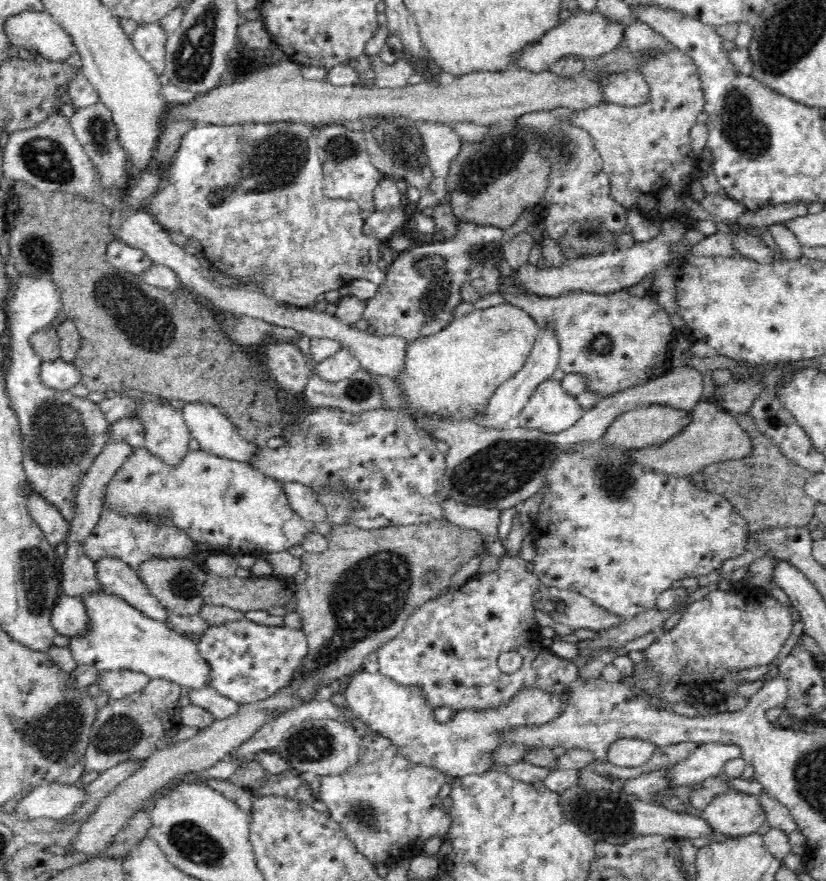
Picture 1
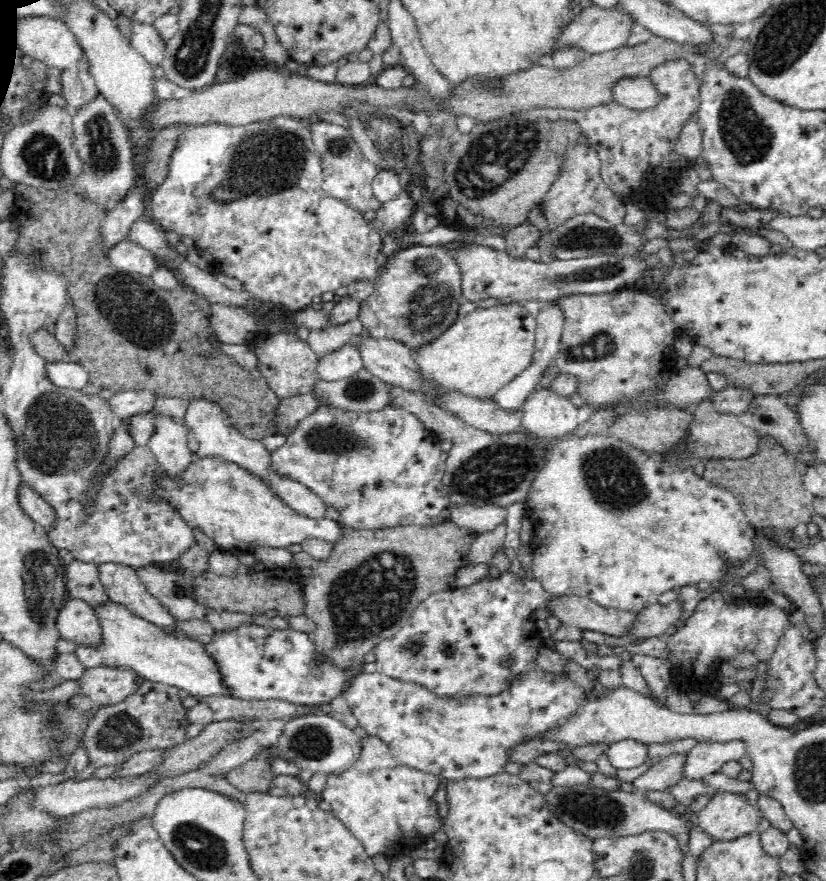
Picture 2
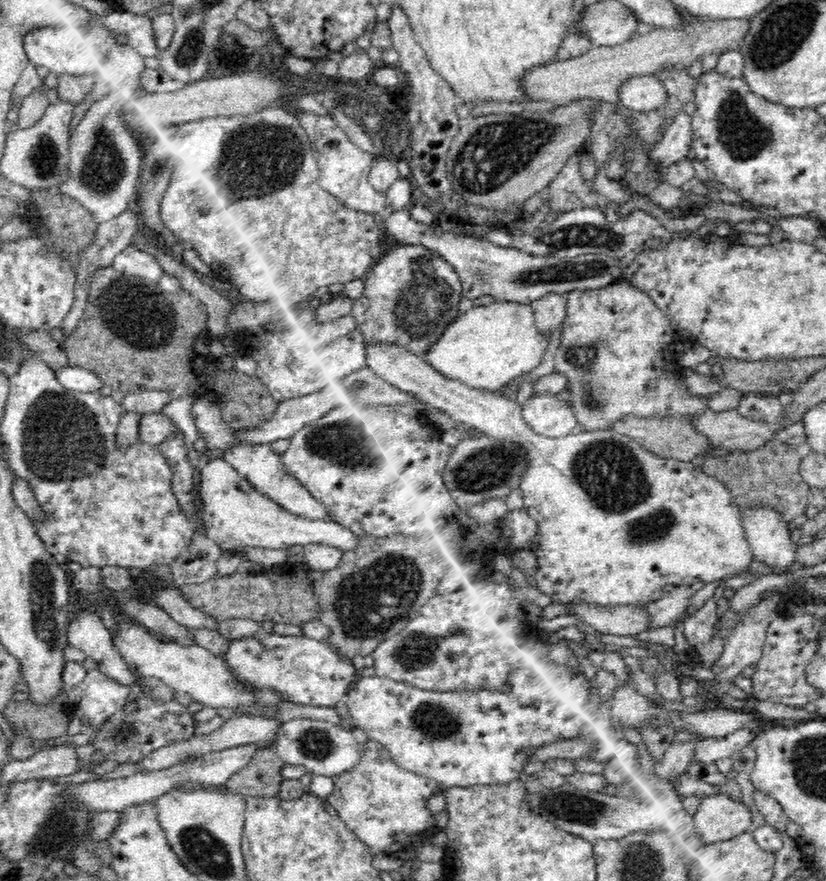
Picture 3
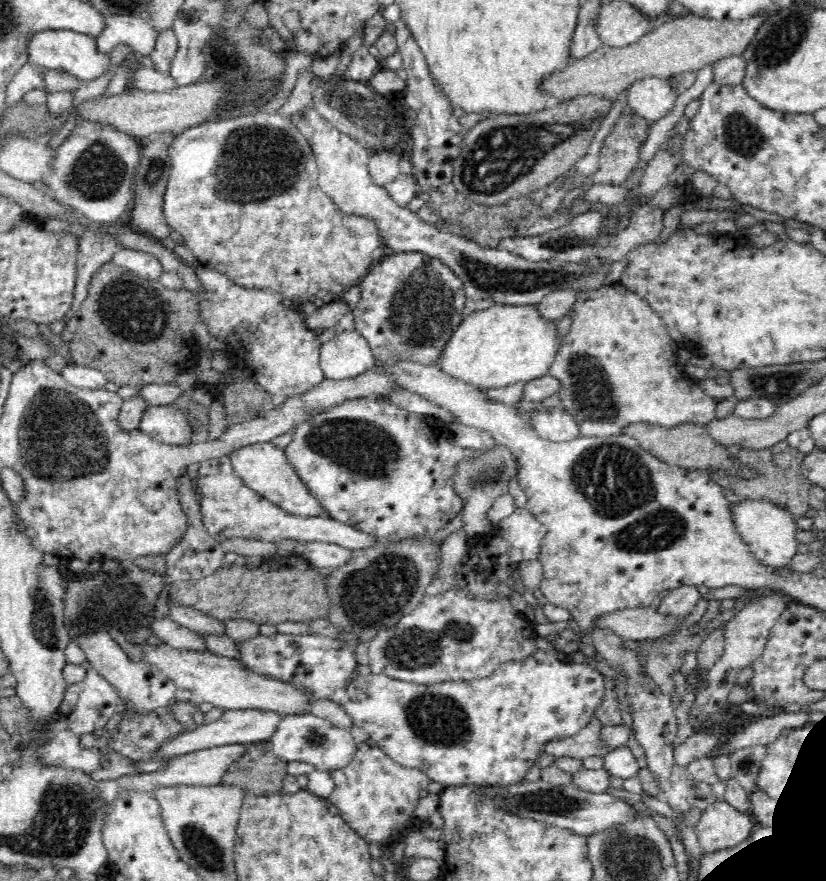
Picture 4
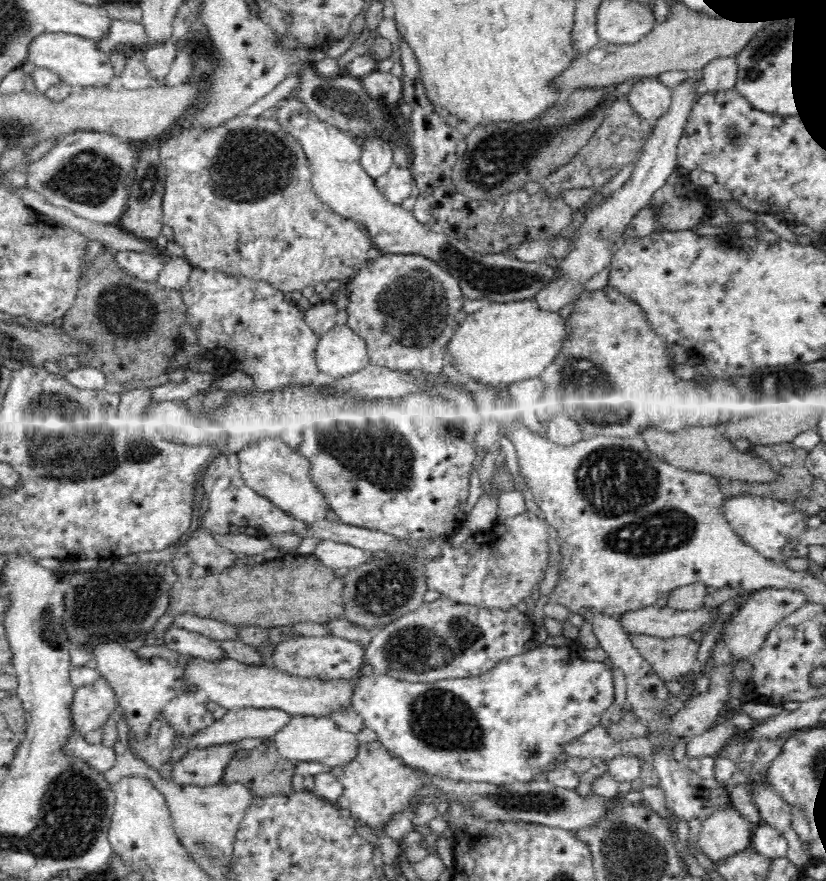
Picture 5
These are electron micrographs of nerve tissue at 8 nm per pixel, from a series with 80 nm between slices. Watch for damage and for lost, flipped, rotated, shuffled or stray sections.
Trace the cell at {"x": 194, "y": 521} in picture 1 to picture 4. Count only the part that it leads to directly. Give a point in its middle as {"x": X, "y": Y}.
{"x": 229, "y": 510}

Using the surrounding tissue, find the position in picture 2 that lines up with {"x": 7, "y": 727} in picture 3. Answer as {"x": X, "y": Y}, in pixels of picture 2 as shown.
{"x": 4, "y": 724}

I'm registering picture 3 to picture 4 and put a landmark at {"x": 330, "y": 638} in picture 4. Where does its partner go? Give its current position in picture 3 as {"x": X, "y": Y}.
{"x": 333, "y": 641}

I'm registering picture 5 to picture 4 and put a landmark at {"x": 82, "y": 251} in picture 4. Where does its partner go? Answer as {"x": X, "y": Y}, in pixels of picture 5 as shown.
{"x": 77, "y": 251}

